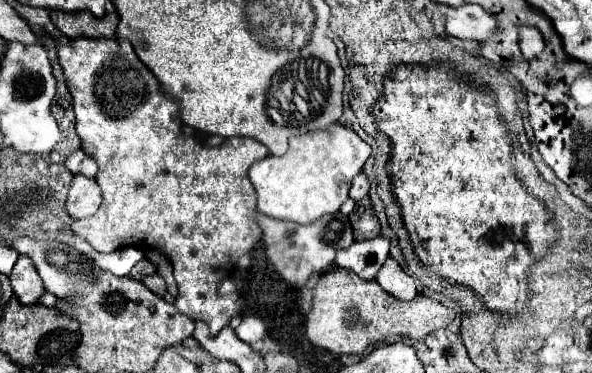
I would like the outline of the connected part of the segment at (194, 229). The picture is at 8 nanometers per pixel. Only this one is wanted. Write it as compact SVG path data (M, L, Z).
M76 38L76 40L68 40L68 42L62 42L62 40L56 40L56 50L58 50L58 60L60 60L60 66L64 70L64 80L66 80L66 86L68 86L68 92L72 94L72 106L74 106L74 114L76 114L76 132L82 140L82 150L92 156L96 162L98 162L98 174L96 174L96 182L100 184L102 188L102 196L104 196L104 202L102 206L98 208L98 212L90 218L82 218L82 220L74 220L74 234L82 236L94 250L98 252L114 252L118 248L124 248L124 246L132 246L132 244L146 244L146 246L154 246L158 250L162 250L172 266L174 266L174 278L178 282L178 298L176 298L176 308L194 318L194 320L204 320L208 326L210 326L210 332L216 334L222 326L226 326L234 316L240 314L242 310L242 296L240 294L232 294L232 296L220 296L218 294L218 284L222 278L230 276L230 272L234 270L234 264L238 260L238 256L250 252L262 238L262 228L258 226L258 220L256 220L256 194L254 194L254 188L252 188L252 182L248 180L248 170L250 166L254 164L254 160L262 160L264 156L268 156L268 148L264 144L260 144L258 140L254 138L240 138L240 136L234 136L234 138L226 138L222 144L226 146L202 146L198 144L194 138L188 138L182 134L180 130L180 114L178 114L178 104L162 94L160 86L158 86L158 80L154 78L154 74L140 62L140 58L136 56L134 48L130 46L130 42L126 40L106 40L106 38L98 38L98 40L92 40L92 38Z

